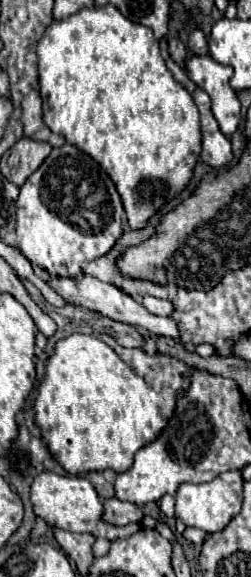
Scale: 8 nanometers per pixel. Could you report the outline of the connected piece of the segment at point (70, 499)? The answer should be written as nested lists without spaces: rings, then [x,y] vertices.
[[[42,471],[30,487],[30,501],[36,517],[44,519],[50,527],[58,527],[72,533],[92,533],[96,537],[104,537],[108,541],[130,537],[140,529],[140,523],[132,523],[132,527],[114,527],[102,519],[102,501],[92,487],[92,483],[84,477],[66,477],[56,475],[52,471]]]

